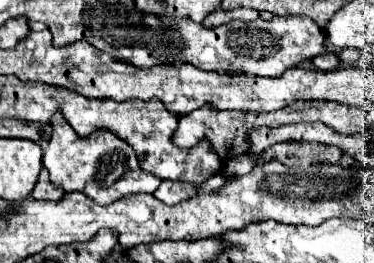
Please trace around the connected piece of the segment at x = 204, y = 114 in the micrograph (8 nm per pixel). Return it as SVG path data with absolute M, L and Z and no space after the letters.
M196 109L194 113L180 117L178 121L178 129L174 131L174 145L178 147L194 147L198 145L198 141L208 139L212 149L216 149L218 157L222 161L230 159L230 157L238 157L246 153L246 135L250 129L254 129L254 113L244 113L244 111L216 111L216 109Z

